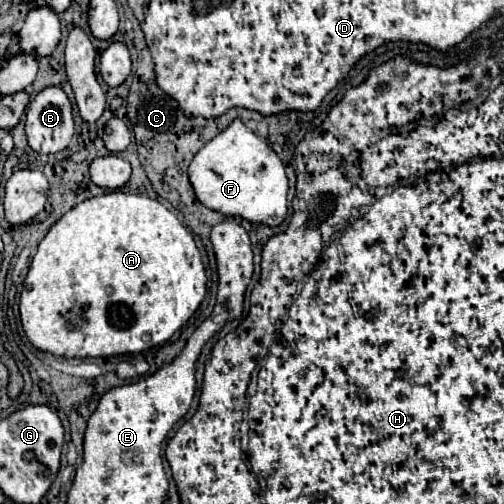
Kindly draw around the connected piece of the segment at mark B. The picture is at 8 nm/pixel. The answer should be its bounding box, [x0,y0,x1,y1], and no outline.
[25,87,75,155]

